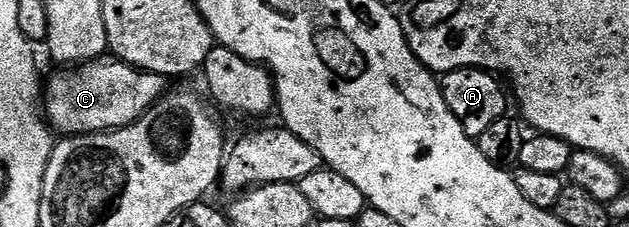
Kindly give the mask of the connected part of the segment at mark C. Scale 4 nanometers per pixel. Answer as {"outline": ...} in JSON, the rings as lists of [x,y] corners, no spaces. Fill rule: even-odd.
{"outline":[[[99,58],[58,70],[44,88],[44,116],[63,137],[112,132],[136,123],[164,95],[167,77],[142,72],[117,58]]]}

